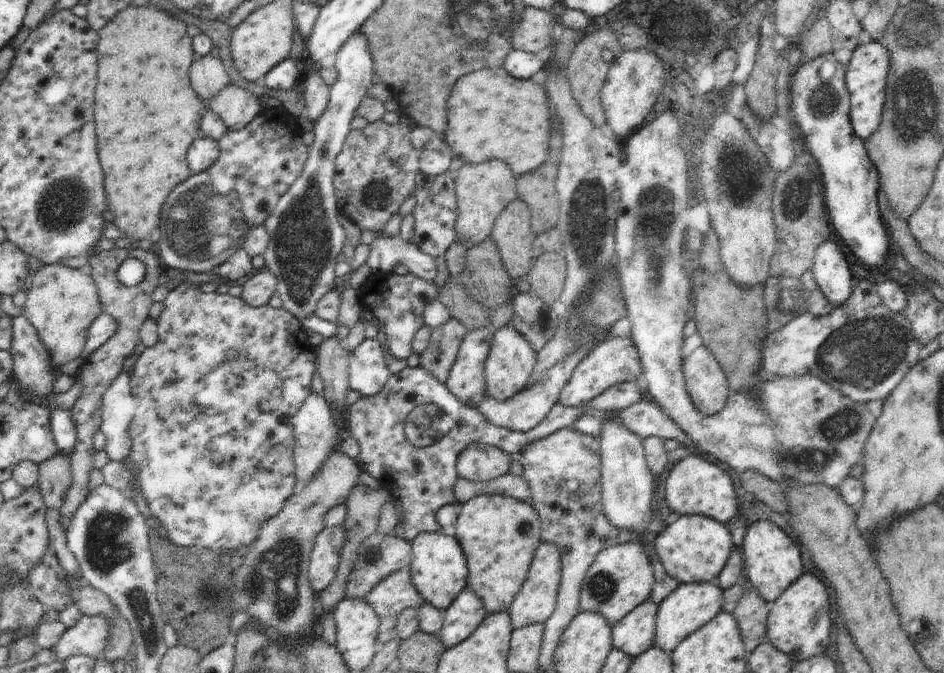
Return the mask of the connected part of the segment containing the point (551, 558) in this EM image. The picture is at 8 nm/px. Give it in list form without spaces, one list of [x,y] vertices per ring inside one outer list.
[[[541,542],[534,553],[526,580],[507,610],[513,629],[519,629],[536,623],[545,623],[550,618],[550,615],[556,608],[557,592],[561,581],[561,568],[561,554],[557,544]]]

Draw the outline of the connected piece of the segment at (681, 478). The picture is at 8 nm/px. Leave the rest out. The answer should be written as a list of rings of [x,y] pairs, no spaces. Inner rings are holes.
[[[700,454],[689,455],[676,463],[666,480],[664,492],[670,512],[678,516],[702,515],[725,523],[737,514],[740,508],[728,473],[702,459]]]

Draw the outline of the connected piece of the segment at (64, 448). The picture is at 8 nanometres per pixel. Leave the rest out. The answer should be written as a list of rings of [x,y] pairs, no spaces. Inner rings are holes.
[[[62,407],[50,408],[50,426],[58,449],[58,454],[68,457],[74,452],[77,443],[76,421],[71,409]]]

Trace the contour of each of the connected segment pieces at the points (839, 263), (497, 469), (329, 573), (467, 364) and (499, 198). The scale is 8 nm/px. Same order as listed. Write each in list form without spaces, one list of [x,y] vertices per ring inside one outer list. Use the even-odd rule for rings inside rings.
[[[834,240],[821,244],[815,254],[812,271],[822,294],[835,308],[852,296],[856,281],[850,273],[844,254]]]
[[[472,443],[457,458],[457,473],[469,481],[488,482],[508,473],[515,457],[494,445]]]
[[[343,525],[325,527],[316,537],[309,562],[309,581],[316,594],[330,586],[335,579],[344,543]]]
[[[482,327],[466,333],[445,382],[448,390],[471,409],[477,409],[486,398],[485,362],[493,335],[493,329]]]
[[[491,160],[477,165],[466,165],[455,173],[457,192],[457,221],[455,222],[456,241],[464,248],[472,248],[491,236],[500,213],[517,199],[517,177],[512,169],[501,160]]]

